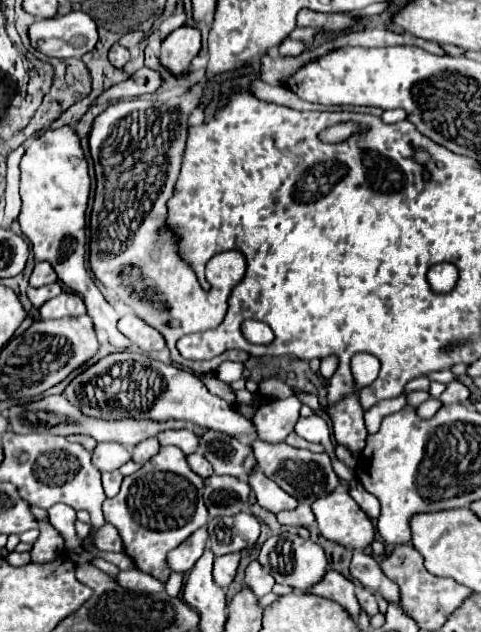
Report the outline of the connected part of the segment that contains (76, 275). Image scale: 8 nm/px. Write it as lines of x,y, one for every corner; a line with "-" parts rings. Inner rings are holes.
62,127
56,131
46,131
42,133
24,153
22,161
20,161
20,197
22,197
22,209
18,215
18,223
22,227
22,233
28,237
28,241
32,243
32,253
36,261
48,261
54,271
58,273
58,279
70,287
74,293
78,293
84,299
84,305
88,309
88,315
94,321
94,329
97,333
99,341
108,341
110,345
114,345
118,351
128,351
132,347
130,339
126,339
118,329
116,323
120,319
120,315
116,313
116,309
104,299
104,295
100,293
100,289
94,285
94,279
90,277
88,269
86,269
86,233
84,233
84,213
86,213
86,205
88,205
88,193
90,193
90,177
88,177
88,165
84,159
84,153
80,149
80,141
78,135
72,127

